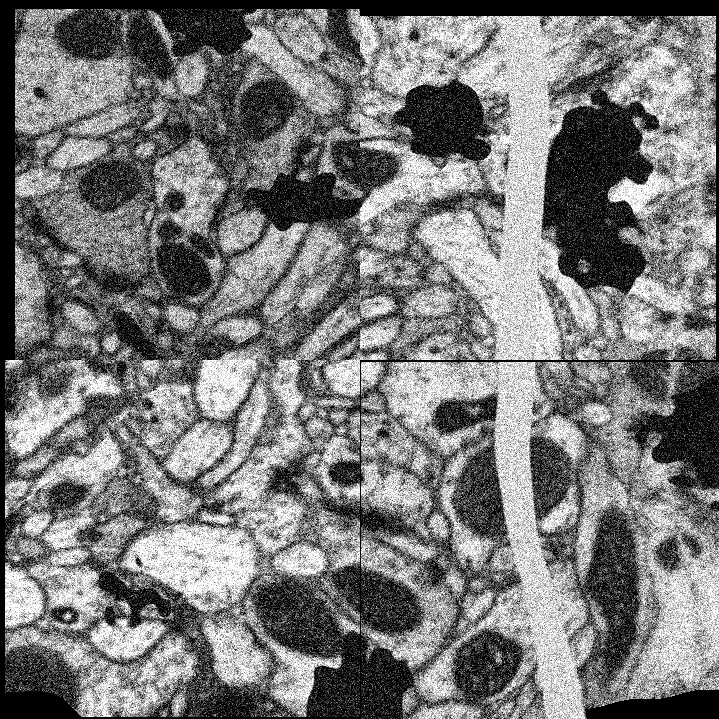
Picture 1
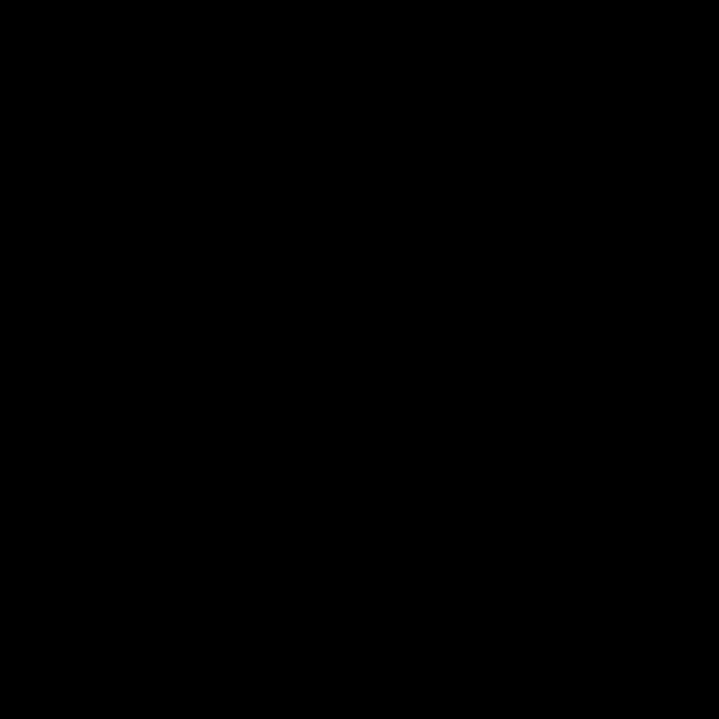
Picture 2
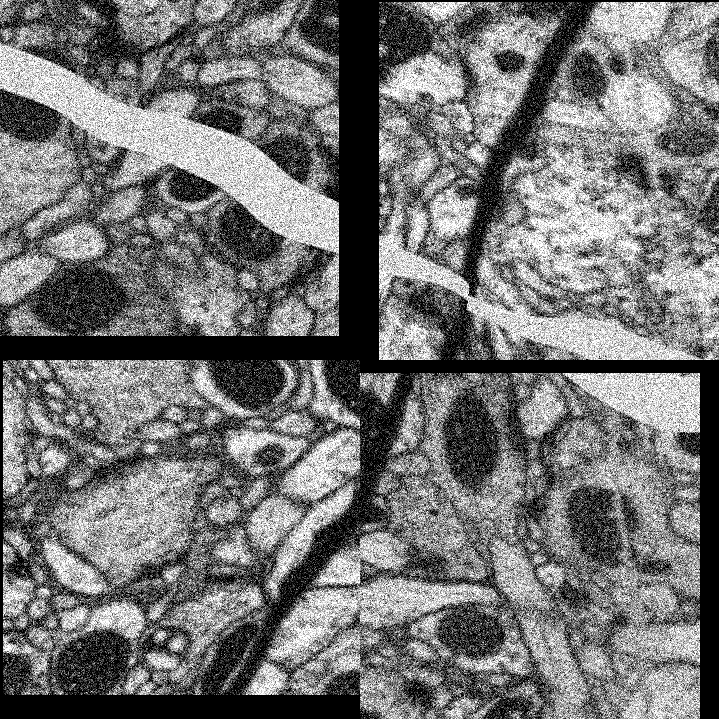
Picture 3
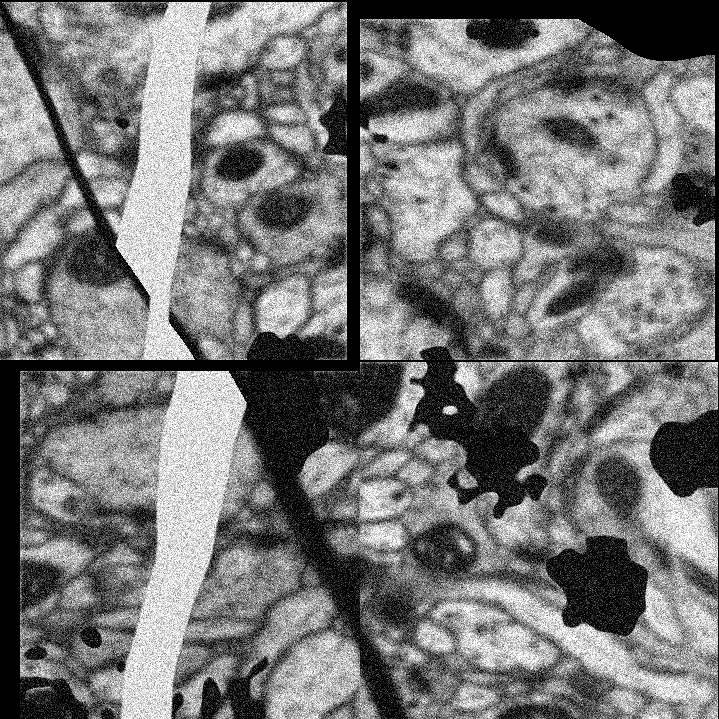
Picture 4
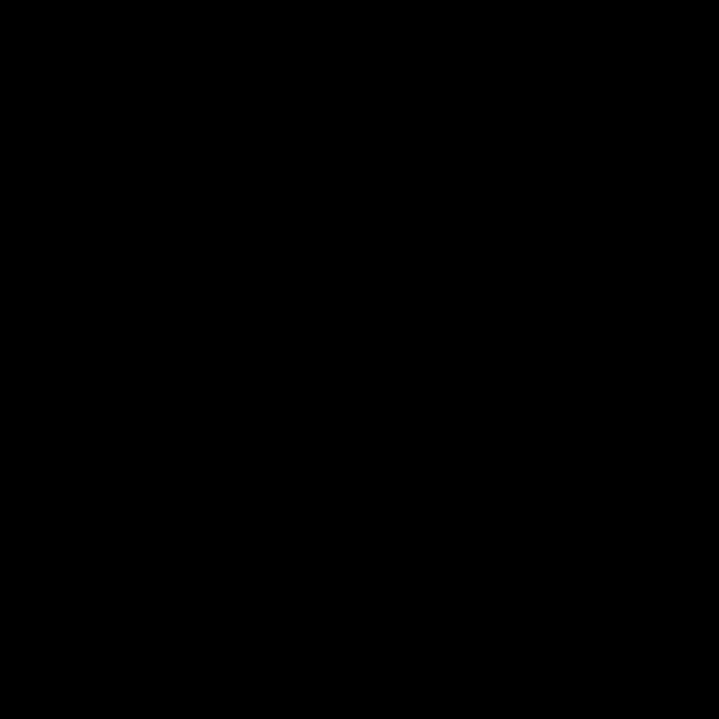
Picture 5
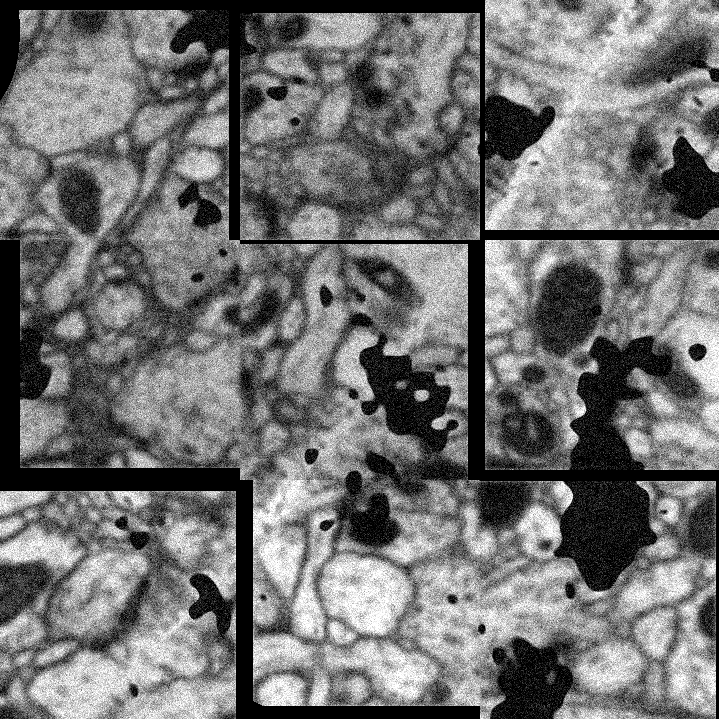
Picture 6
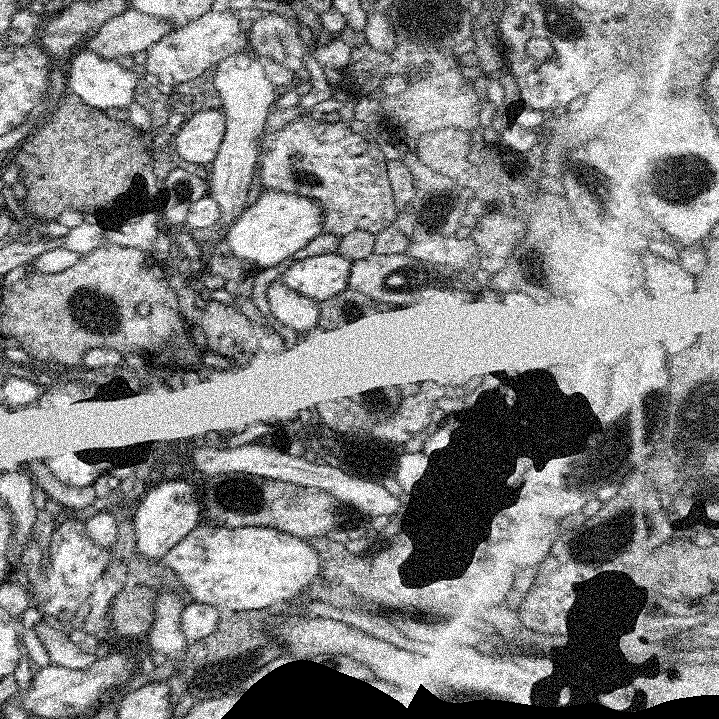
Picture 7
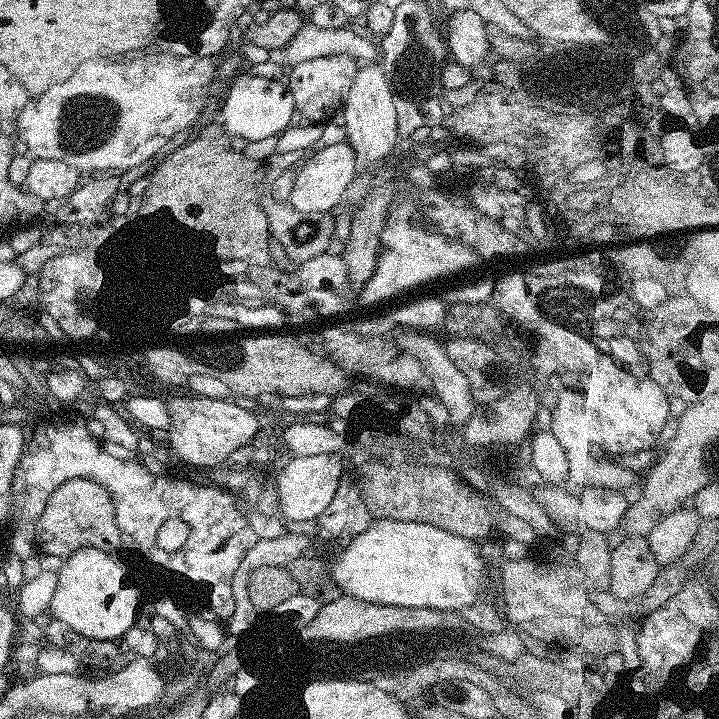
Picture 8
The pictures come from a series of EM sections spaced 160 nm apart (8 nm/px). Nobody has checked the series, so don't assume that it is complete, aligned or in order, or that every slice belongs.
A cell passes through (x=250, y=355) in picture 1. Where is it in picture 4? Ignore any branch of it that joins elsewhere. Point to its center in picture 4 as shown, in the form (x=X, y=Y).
(x=318, y=471)

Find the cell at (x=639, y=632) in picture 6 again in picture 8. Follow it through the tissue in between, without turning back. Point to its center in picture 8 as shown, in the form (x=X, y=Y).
(x=671, y=538)

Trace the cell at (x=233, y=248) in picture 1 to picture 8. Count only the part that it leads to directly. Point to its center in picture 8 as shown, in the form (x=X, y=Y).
(x=322, y=181)

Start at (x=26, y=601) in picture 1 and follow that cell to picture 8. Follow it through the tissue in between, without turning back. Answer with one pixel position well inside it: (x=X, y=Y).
(x=95, y=597)

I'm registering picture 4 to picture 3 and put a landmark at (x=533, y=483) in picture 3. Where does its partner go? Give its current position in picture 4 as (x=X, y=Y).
(x=566, y=458)

